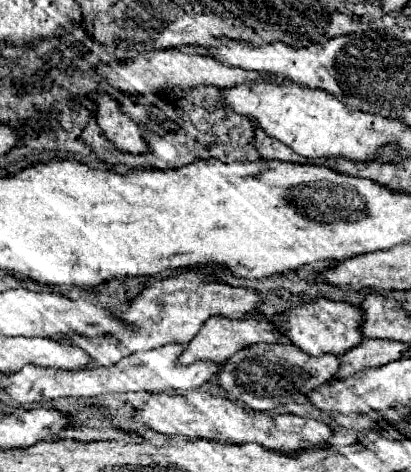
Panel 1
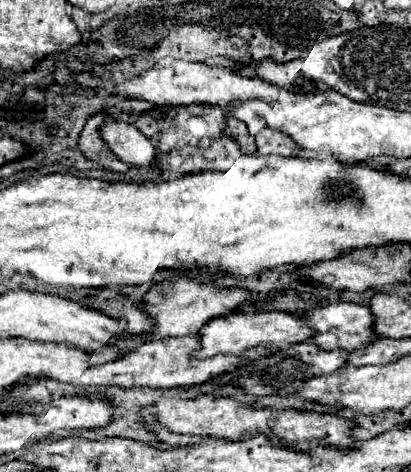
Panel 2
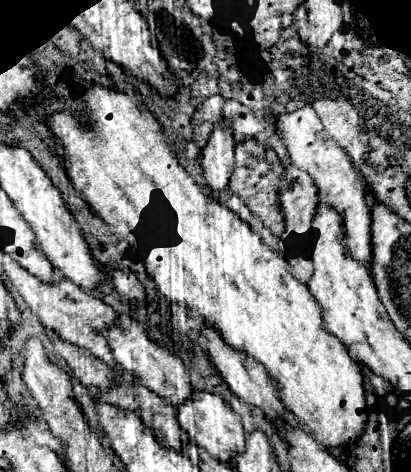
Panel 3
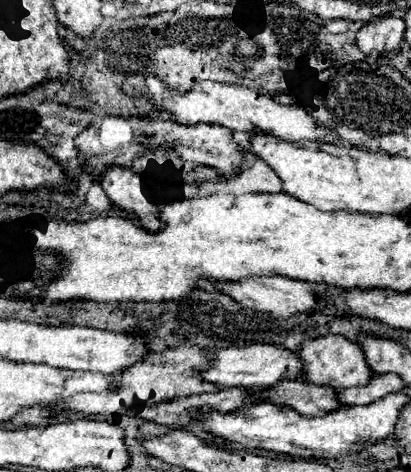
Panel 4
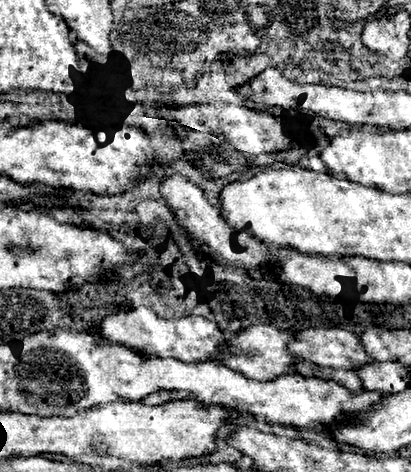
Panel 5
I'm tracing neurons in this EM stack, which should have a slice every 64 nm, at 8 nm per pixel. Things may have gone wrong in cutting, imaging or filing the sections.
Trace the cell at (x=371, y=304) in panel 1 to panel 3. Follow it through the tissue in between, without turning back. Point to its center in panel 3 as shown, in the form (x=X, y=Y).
(x=257, y=466)

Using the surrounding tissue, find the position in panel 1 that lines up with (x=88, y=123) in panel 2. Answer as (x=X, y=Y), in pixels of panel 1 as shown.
(x=94, y=115)

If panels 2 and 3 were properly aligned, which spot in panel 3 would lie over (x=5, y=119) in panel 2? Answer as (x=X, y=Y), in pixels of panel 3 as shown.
(x=162, y=29)

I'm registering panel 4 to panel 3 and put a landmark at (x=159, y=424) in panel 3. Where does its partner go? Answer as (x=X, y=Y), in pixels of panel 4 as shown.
(x=293, y=400)

